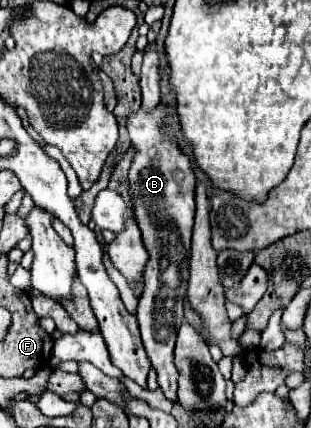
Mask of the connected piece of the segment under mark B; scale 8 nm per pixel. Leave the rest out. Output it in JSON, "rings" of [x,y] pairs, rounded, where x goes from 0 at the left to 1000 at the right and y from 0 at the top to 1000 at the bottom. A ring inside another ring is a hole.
{"rings":[[[508,245],[489,264],[444,259],[412,283],[412,311],[424,343],[437,348],[424,390],[412,400],[418,451],[431,470],[431,502],[450,526],[463,572],[482,591],[482,610],[463,633],[463,685],[444,708],[444,755],[469,825],[489,857],[508,871],[508,895],[527,923],[572,942],[572,867],[559,853],[559,801],[572,759],[592,745],[592,694],[605,675],[605,605],[611,554],[624,530],[624,442],[630,418],[605,362],[592,362],[566,334],[521,343],[514,292],[527,278],[527,250]]]}

